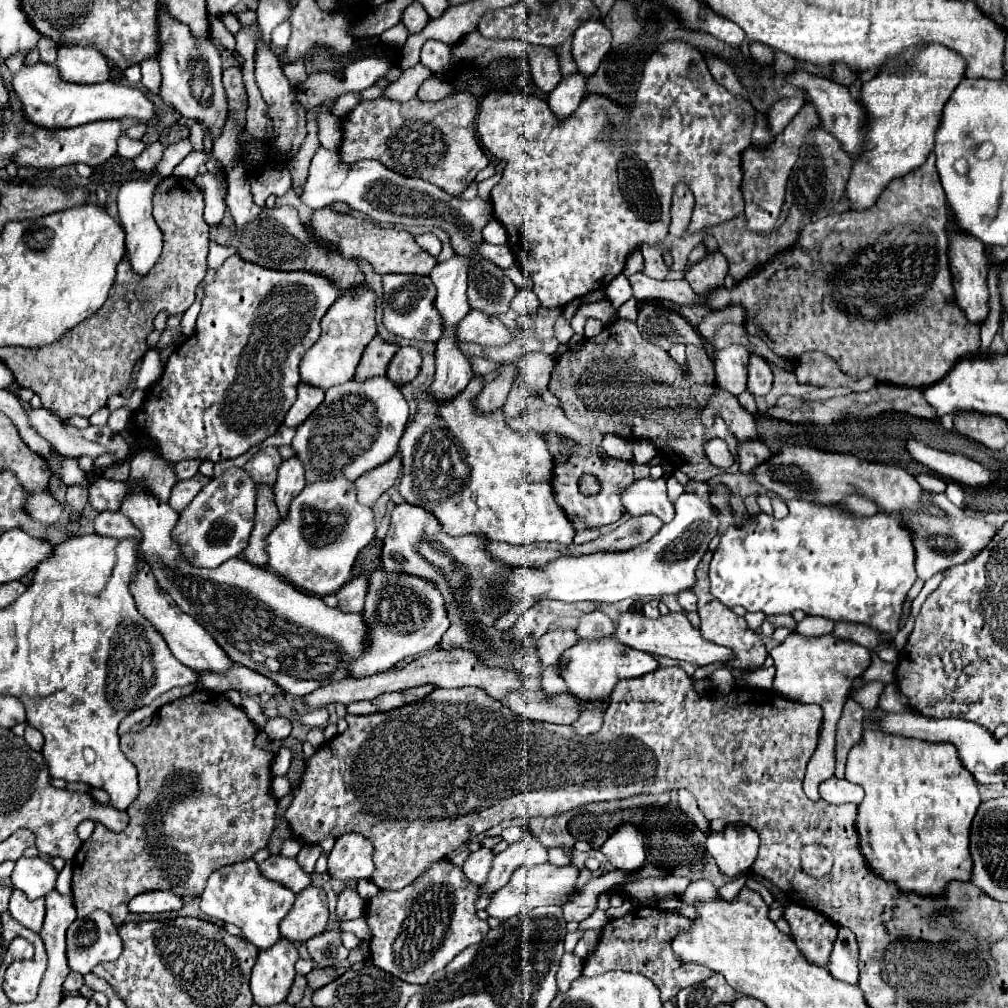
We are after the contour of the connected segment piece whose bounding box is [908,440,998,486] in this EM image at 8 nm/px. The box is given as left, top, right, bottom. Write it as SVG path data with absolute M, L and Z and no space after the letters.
M916 440L908 442L908 450L920 464L928 466L932 472L952 478L956 482L962 482L966 486L986 486L992 482L994 476L998 476L966 456L940 452L930 446L924 446L922 442L916 442Z

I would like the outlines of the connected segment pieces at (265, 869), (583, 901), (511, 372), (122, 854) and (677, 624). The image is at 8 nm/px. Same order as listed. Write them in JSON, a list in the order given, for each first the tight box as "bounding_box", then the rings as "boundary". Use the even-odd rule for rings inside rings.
[{"bounding_box":[260,856,310,892],"boundary":[[[270,856],[260,866],[260,872],[274,882],[284,884],[292,892],[300,892],[310,884],[310,876],[298,866],[296,858],[284,858],[284,856]]]},{"bounding_box":[564,870,632,922],"boundary":[[[612,870],[604,876],[592,878],[582,890],[578,890],[576,896],[564,904],[564,918],[568,922],[582,922],[596,910],[596,900],[600,894],[610,892],[614,886],[618,886],[624,878],[628,878],[632,872],[622,872],[622,870]]]},{"bounding_box":[478,366,516,412],"boundary":[[[504,366],[498,372],[498,378],[486,384],[478,394],[478,412],[494,412],[494,408],[500,408],[506,402],[514,378],[516,378],[516,368]]]},{"bounding_box":[72,690,276,926],"boundary":[[[202,690],[202,692],[192,692],[188,696],[176,698],[168,704],[164,704],[156,714],[150,726],[146,726],[142,732],[126,732],[122,734],[120,746],[122,752],[126,754],[126,758],[130,762],[134,762],[134,766],[138,768],[138,782],[140,782],[140,794],[138,798],[132,802],[132,806],[128,808],[128,816],[130,816],[130,824],[126,830],[122,830],[120,834],[110,832],[104,824],[96,822],[96,828],[92,832],[92,836],[82,844],[82,848],[76,852],[74,856],[74,876],[72,876],[72,894],[74,894],[74,904],[78,910],[78,916],[84,918],[88,914],[92,914],[94,910],[106,910],[114,924],[120,926],[126,916],[130,914],[128,910],[128,902],[144,892],[152,892],[152,890],[168,890],[174,892],[178,896],[188,896],[188,894],[196,894],[200,896],[200,892],[206,886],[206,880],[210,876],[210,872],[226,866],[226,864],[234,864],[234,862],[242,862],[242,860],[250,860],[252,854],[260,848],[266,848],[272,830],[274,830],[274,820],[276,820],[276,800],[270,796],[270,782],[272,782],[272,760],[274,754],[260,750],[254,746],[254,738],[258,736],[258,728],[256,724],[248,718],[248,714],[240,708],[234,706],[230,700],[224,698],[222,692],[210,692],[210,690]]]},{"bounding_box":[614,612,732,666],"boundary":[[[624,612],[620,616],[620,620],[616,622],[616,632],[614,638],[618,638],[622,644],[632,646],[636,650],[648,652],[648,654],[662,654],[668,658],[676,658],[676,660],[686,660],[694,666],[708,666],[708,664],[716,664],[716,662],[726,662],[732,658],[732,652],[724,646],[706,642],[700,634],[700,630],[692,628],[692,624],[688,622],[686,614],[666,614],[666,616],[658,616],[656,620],[646,618],[644,614],[634,614],[634,612]]]}]

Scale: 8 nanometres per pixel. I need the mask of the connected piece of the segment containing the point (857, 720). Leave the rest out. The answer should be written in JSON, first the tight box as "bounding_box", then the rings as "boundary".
{"bounding_box":[834,700,864,778],"boundary":[[[846,700],[844,704],[844,712],[838,720],[838,738],[836,738],[836,772],[834,776],[844,778],[844,764],[846,764],[846,756],[850,752],[850,748],[854,744],[858,744],[858,740],[862,738],[862,718],[864,718],[864,708],[854,702],[854,700]]]}

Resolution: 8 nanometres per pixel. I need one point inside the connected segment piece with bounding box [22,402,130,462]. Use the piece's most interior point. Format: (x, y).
(94, 441)

